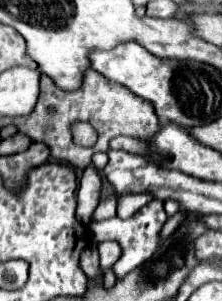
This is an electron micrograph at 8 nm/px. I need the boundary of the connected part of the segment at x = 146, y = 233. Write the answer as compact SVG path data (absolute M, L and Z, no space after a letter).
M153 200L145 208L141 208L137 214L133 214L131 218L113 216L113 218L107 218L107 220L101 220L101 222L91 222L89 224L89 230L91 230L91 234L93 234L93 238L97 242L101 242L101 238L105 238L105 240L115 240L115 242L121 244L123 254L117 260L117 264L113 266L113 272L115 272L117 280L125 278L131 270L135 270L137 266L145 264L155 254L157 242L159 242L159 232L163 228L165 220L167 220L167 214L165 214L163 202L161 200Z

